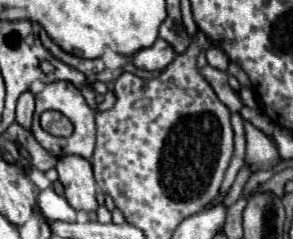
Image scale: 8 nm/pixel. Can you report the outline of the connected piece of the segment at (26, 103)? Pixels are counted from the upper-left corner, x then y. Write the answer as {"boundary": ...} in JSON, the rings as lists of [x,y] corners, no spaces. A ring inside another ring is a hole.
{"boundary":[[[31,91],[21,93],[17,101],[17,123],[25,129],[31,129],[31,117],[35,111],[35,95]]]}

